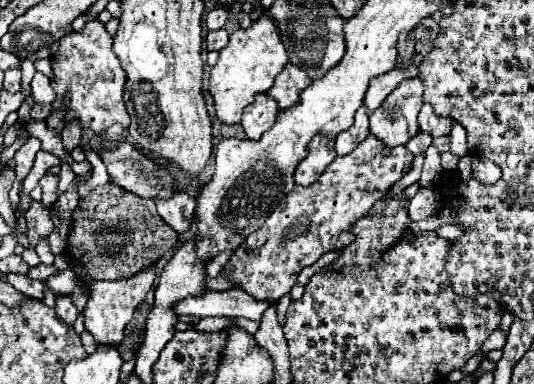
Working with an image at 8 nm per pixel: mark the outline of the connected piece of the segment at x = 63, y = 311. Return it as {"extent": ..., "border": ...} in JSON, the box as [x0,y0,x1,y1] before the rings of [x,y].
{"extent":[55,294,77,324],"border":[[[61,294],[55,298],[55,312],[67,324],[73,324],[77,318],[77,308],[73,306],[73,300],[69,294]]]}

